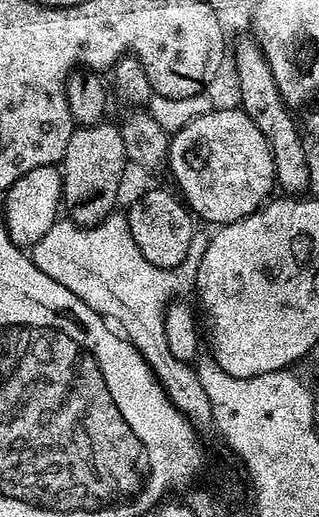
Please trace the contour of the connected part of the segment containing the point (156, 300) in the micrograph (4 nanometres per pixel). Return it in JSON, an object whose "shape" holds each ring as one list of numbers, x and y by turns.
{"shape":[[113,213,93,227,79,227,68,217,57,218,46,235,30,248,32,263,38,265,46,277,54,277,58,285,66,285,74,297,90,305,90,309,103,315,105,320,120,323,119,330,129,343,140,350,154,377,168,394,169,401,197,429,213,426,210,397,206,397,206,389,202,389,202,381,198,381,195,366,189,360,179,359,170,353,164,315,168,312,169,303,195,288,204,245,203,238,193,238,190,253,186,253,182,265,177,267,162,269,158,265,150,265,150,261,142,257,138,245,134,245,134,237,130,237,127,214]]}

